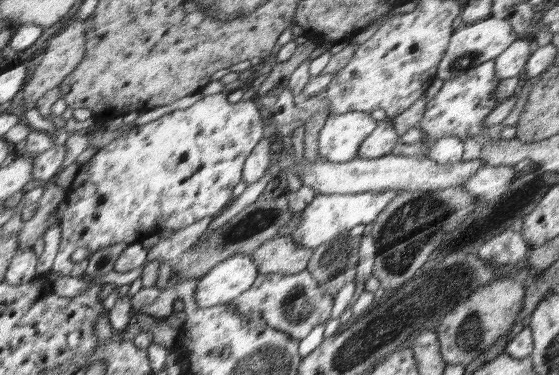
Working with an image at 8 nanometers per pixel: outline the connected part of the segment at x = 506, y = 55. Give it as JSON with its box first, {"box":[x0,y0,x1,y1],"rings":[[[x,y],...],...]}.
{"box":[495,38,534,79],"rings":[[[519,38],[508,45],[495,59],[495,77],[509,79],[517,74],[523,74],[529,56],[534,50],[531,38]]]}

